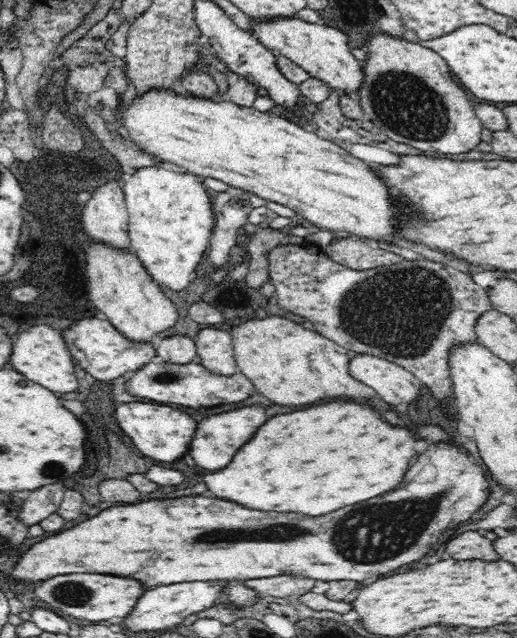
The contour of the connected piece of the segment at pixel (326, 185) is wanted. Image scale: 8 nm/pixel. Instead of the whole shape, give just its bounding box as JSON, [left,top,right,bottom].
[109,89,397,242]

